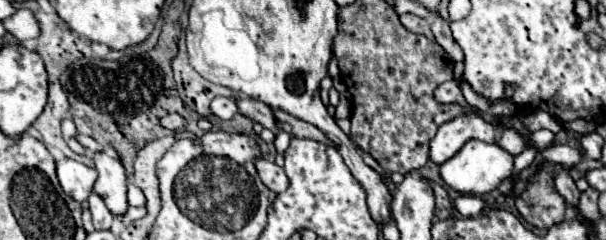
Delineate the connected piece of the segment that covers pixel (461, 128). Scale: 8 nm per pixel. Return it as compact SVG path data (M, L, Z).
M472 113L458 115L456 119L440 125L436 137L430 141L430 161L442 165L450 157L454 157L462 149L462 145L470 139L494 143L496 131L490 123Z

